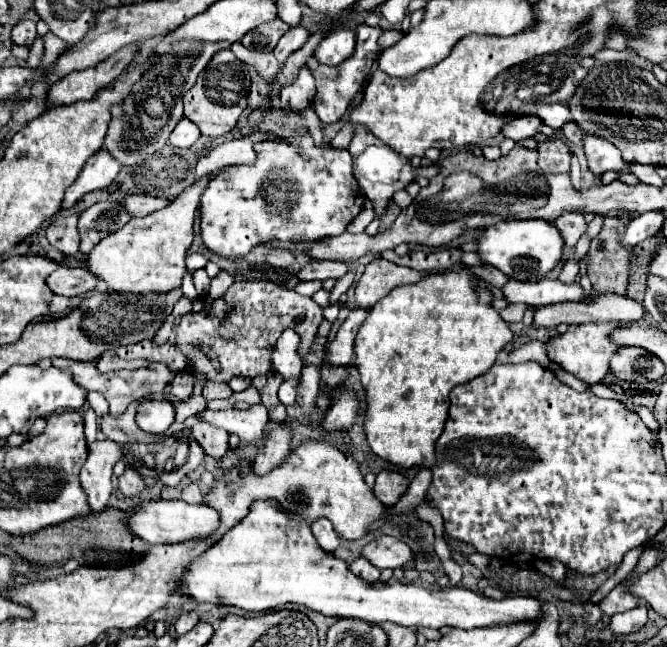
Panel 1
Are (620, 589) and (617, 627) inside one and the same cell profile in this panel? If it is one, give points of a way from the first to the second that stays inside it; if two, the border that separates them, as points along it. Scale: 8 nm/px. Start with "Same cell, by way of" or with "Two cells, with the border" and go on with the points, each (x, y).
Two cells, with the border (610, 617), (621, 612), (626, 612), (627, 610), (632, 610), (633, 608), (636, 608), (638, 605), (642, 603)

